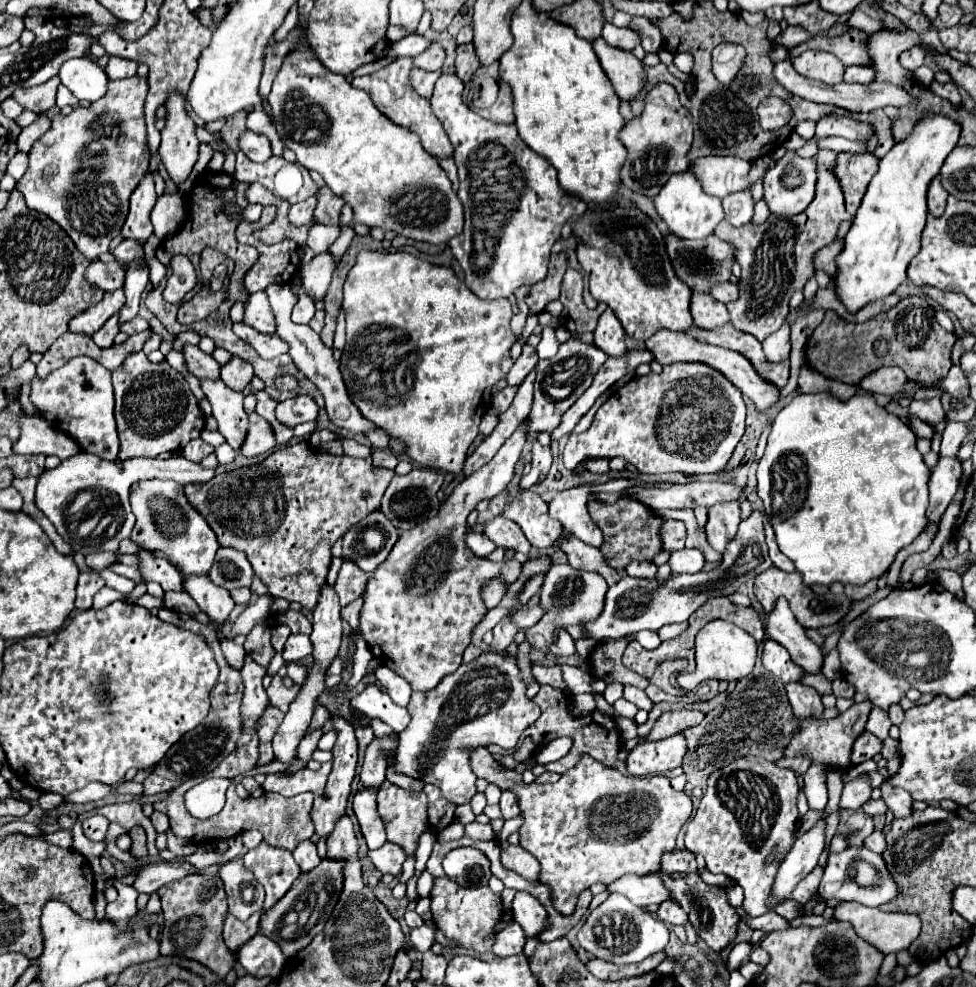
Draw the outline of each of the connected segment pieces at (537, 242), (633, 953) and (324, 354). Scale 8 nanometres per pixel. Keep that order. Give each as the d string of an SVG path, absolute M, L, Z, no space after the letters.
M442 74L436 80L434 94L430 98L432 110L440 118L454 146L454 160L460 178L458 198L464 206L466 216L464 232L450 240L450 248L464 270L466 286L478 298L482 300L510 298L514 296L516 288L532 286L546 276L550 248L560 238L562 226L568 220L574 220L580 214L584 214L586 204L580 198L576 198L576 194L570 196L564 188L560 188L556 168L522 142L514 124L494 124L490 120L484 120L462 102L462 90L464 84L460 82L458 76Z
M610 894L586 920L586 924L578 932L578 942L592 956L610 960L614 964L630 964L642 962L644 958L662 952L668 944L668 926L650 916L646 910L630 904L622 894Z
M272 284L272 286L266 286L264 288L266 296L268 296L268 302L270 302L270 308L274 312L274 320L276 320L276 336L282 338L290 348L288 348L288 354L290 358L294 360L296 368L310 380L318 386L318 390L322 392L324 400L326 400L326 412L328 412L328 418L330 422L334 422L338 428L342 430L348 430L348 432L374 432L378 430L378 426L374 422L368 422L368 418L364 418L360 414L360 410L356 408L356 404L350 400L348 392L346 392L346 386L344 386L344 380L342 380L342 374L338 370L338 362L334 360L332 356L332 348L326 348L320 340L320 336L310 328L310 326L300 326L300 324L294 324L290 320L290 312L296 304L296 296L292 294L290 286L288 284Z

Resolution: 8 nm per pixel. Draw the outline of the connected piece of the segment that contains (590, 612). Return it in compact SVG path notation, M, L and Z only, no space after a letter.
M554 564L546 572L544 584L540 588L538 606L544 606L544 616L540 618L540 622L536 622L526 630L526 640L530 642L530 646L546 654L550 646L556 642L558 628L586 626L588 622L594 622L600 616L600 610L604 606L606 590L608 590L608 584L598 572L582 572L572 568L570 564Z

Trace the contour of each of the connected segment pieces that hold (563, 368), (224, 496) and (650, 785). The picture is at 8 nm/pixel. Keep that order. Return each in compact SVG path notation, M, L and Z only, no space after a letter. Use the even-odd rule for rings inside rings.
M574 338L564 342L554 358L538 360L536 364L536 390L534 390L534 406L530 414L528 434L532 432L552 432L562 422L564 412L584 394L584 390L592 384L598 368L608 360L596 344L584 344Z
M300 440L292 446L276 450L260 464L216 474L206 484L186 484L184 492L190 504L210 524L220 546L242 550L250 560L256 576L266 584L272 596L284 598L288 602L298 602L304 610L314 610L318 590L326 582L326 574L330 568L330 546L338 538L342 538L342 534L350 526L380 508L380 500L392 476L394 470L376 468L372 466L370 458L354 458L346 454L334 456L318 452L308 444L308 440ZM366 490L370 492L368 500L362 498Z
M484 746L472 750L470 766L478 778L488 780L502 790L512 790L518 796L520 812L524 816L524 824L520 828L520 846L540 862L540 882L552 888L554 908L560 914L572 914L578 894L596 882L610 884L624 874L644 876L658 870L662 854L674 848L678 832L692 814L690 796L684 792L676 792L666 776L624 776L620 770L592 760L592 756L588 754L582 754L578 764L572 770L564 772L556 784L542 786L522 784L522 774L514 774L512 770L502 768Z

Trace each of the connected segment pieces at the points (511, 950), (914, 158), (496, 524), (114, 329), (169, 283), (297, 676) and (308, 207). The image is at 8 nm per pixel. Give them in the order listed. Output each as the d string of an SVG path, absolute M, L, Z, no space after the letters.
M508 922L508 926L504 930L498 932L496 936L496 944L492 948L492 952L496 956L508 958L508 956L516 956L524 952L524 944L526 944L526 934L524 930L518 926L518 922Z
M926 116L906 140L894 144L892 150L880 160L880 170L870 180L862 204L854 216L854 222L848 234L844 236L844 248L836 256L836 274L832 276L834 292L850 314L856 314L860 308L864 308L874 300L882 300L894 294L894 290L906 280L908 262L920 250L920 234L926 224L928 184L940 172L940 166L956 146L958 136L960 136L960 126L954 120L948 120L944 116Z
M496 516L492 522L486 524L484 528L484 534L500 548L504 550L516 550L516 552L522 552L522 554L530 554L530 542L526 540L526 536L522 534L520 526L502 518L502 516Z
M114 314L96 334L92 334L92 340L100 346L100 348L108 348L114 344L114 336L120 332L118 328L118 314Z
M182 254L174 256L170 262L170 276L166 280L164 300L166 302L182 302L182 298L196 286L196 272L190 260Z
M291 663L287 666L287 676L292 679L294 684L302 685L307 677L307 669L304 666Z
M310 196L308 200L300 202L300 204L294 204L292 210L288 212L288 218L290 222L295 226L302 226L302 224L308 224L312 220L312 212L316 208L316 198Z

